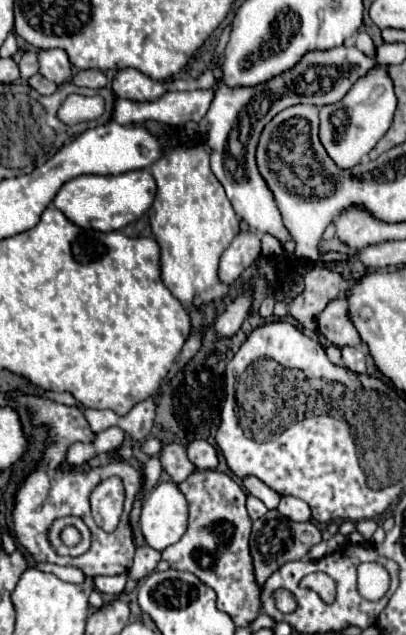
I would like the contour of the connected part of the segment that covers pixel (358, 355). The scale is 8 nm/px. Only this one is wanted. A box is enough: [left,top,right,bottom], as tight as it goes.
[342,347,366,373]

